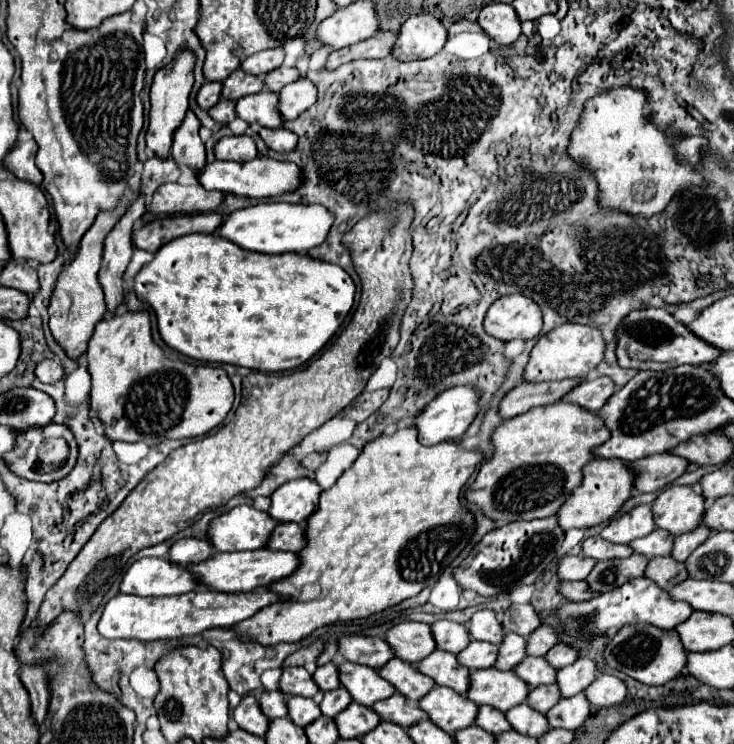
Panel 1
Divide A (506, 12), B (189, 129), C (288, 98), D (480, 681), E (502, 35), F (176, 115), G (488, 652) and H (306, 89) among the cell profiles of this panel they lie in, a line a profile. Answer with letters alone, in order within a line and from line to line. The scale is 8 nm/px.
A E
B
C H
D
F
G

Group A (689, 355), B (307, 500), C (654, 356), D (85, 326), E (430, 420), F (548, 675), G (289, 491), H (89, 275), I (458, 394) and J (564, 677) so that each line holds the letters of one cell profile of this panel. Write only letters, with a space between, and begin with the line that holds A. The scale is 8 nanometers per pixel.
A C
B G
D H
E I
F
J

